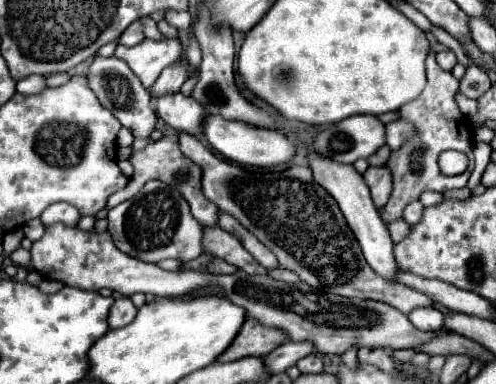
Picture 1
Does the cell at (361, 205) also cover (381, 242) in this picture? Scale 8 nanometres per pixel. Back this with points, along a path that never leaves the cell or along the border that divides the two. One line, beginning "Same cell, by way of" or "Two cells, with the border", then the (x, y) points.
Same cell, by way of (374, 224)

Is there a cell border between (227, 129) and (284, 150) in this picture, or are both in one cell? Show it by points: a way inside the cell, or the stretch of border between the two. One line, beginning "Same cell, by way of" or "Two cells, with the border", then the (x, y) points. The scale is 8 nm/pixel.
Same cell, by way of (254, 140)

